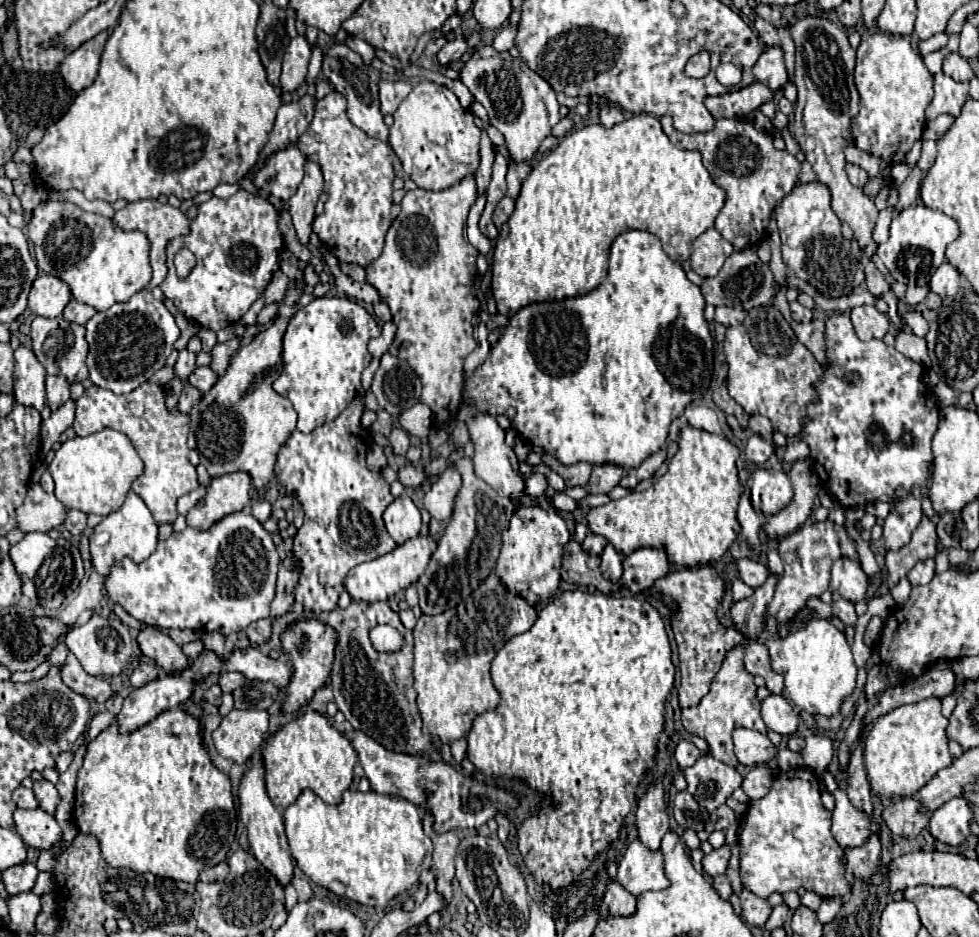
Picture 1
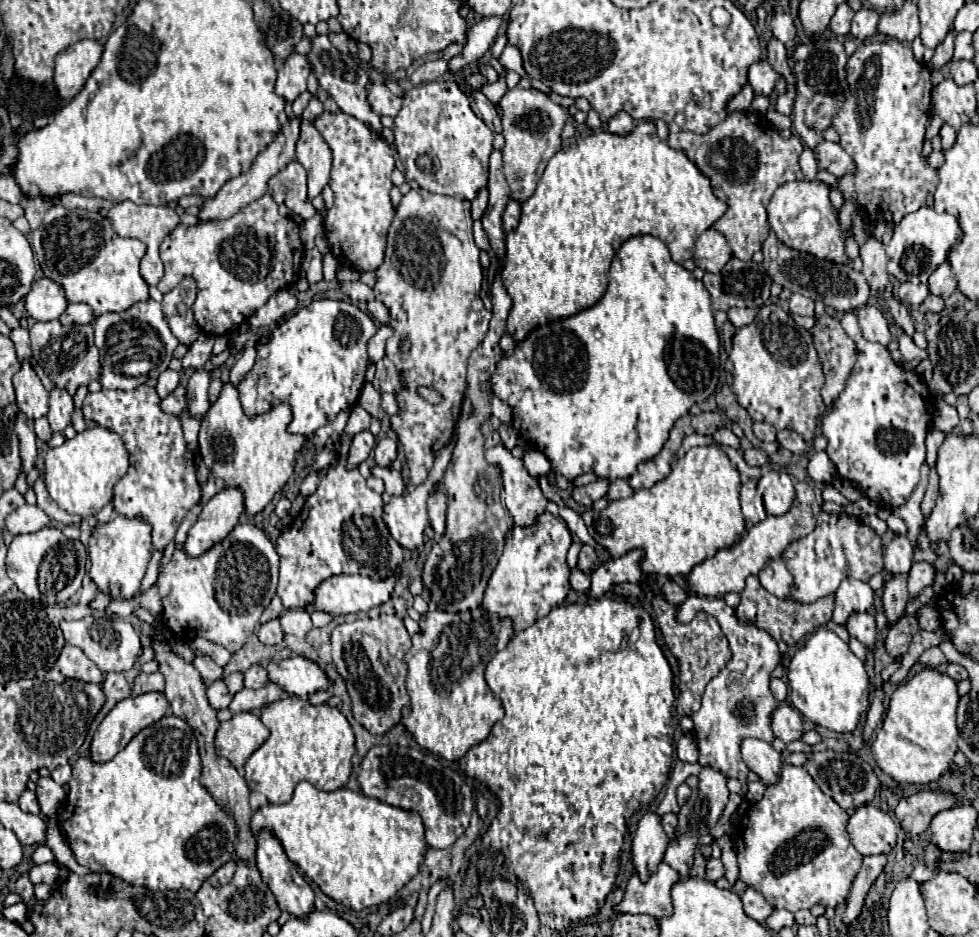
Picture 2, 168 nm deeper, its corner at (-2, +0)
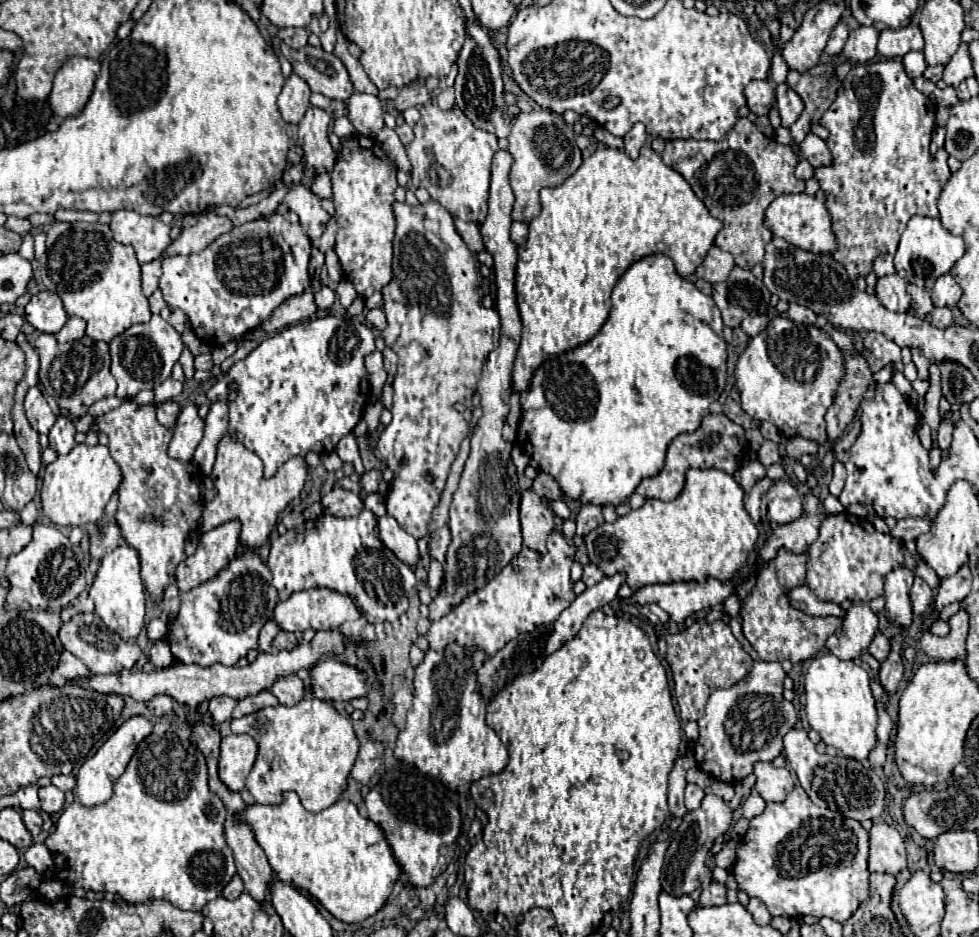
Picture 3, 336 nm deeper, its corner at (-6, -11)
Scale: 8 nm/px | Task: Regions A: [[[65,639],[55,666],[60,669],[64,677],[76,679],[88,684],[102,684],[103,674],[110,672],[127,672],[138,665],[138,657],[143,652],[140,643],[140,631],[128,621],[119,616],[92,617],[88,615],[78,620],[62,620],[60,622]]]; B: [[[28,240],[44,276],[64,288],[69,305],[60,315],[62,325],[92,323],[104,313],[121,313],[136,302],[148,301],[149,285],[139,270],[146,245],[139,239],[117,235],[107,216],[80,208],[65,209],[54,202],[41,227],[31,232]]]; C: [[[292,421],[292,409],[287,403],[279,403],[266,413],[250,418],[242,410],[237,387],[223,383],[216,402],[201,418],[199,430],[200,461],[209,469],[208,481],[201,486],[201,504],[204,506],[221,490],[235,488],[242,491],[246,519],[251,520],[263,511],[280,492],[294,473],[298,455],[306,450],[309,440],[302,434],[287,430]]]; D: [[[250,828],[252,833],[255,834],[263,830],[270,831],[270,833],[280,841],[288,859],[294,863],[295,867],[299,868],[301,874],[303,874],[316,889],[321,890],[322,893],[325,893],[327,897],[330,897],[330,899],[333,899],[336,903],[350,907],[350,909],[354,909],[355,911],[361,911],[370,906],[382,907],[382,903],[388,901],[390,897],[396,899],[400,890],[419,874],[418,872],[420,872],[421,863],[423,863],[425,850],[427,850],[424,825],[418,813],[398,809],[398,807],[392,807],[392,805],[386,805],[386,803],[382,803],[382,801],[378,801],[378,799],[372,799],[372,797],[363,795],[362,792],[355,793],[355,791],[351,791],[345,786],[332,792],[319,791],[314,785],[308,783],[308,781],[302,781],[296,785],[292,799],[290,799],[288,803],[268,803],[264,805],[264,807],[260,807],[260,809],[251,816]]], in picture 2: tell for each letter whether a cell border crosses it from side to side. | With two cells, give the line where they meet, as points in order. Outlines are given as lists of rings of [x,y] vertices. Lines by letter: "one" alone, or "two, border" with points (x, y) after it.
A: two, border (65, 644), (74, 644), (103, 673)
B: two, border (69, 304), (71, 302), (84, 302), (91, 309), (93, 318)
C: one
D: one

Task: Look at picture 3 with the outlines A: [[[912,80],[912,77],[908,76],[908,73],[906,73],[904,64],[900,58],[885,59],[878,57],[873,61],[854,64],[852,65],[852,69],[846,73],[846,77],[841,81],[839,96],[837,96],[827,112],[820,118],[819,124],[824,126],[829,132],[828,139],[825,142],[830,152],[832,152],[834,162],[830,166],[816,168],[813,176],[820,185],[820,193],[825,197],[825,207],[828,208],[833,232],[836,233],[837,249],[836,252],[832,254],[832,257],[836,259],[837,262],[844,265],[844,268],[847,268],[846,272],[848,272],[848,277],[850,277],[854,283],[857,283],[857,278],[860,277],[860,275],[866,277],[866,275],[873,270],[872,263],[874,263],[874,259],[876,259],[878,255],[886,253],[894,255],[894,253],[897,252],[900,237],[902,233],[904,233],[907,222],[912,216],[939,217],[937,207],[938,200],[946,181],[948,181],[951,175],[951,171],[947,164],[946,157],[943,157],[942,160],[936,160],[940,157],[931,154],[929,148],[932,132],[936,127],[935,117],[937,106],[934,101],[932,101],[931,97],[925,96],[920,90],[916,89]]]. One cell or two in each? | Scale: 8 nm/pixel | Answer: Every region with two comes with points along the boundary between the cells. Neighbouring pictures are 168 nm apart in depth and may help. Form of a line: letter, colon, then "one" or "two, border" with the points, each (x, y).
A: one

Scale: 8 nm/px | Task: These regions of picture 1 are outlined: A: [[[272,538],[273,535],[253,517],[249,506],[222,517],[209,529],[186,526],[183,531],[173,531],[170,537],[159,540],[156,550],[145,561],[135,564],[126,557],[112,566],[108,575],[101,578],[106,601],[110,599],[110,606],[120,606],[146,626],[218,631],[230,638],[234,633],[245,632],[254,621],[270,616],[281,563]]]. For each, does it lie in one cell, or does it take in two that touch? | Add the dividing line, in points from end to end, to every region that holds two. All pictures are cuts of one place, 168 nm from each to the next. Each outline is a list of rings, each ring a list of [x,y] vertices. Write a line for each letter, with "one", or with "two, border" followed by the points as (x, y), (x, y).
A: one

